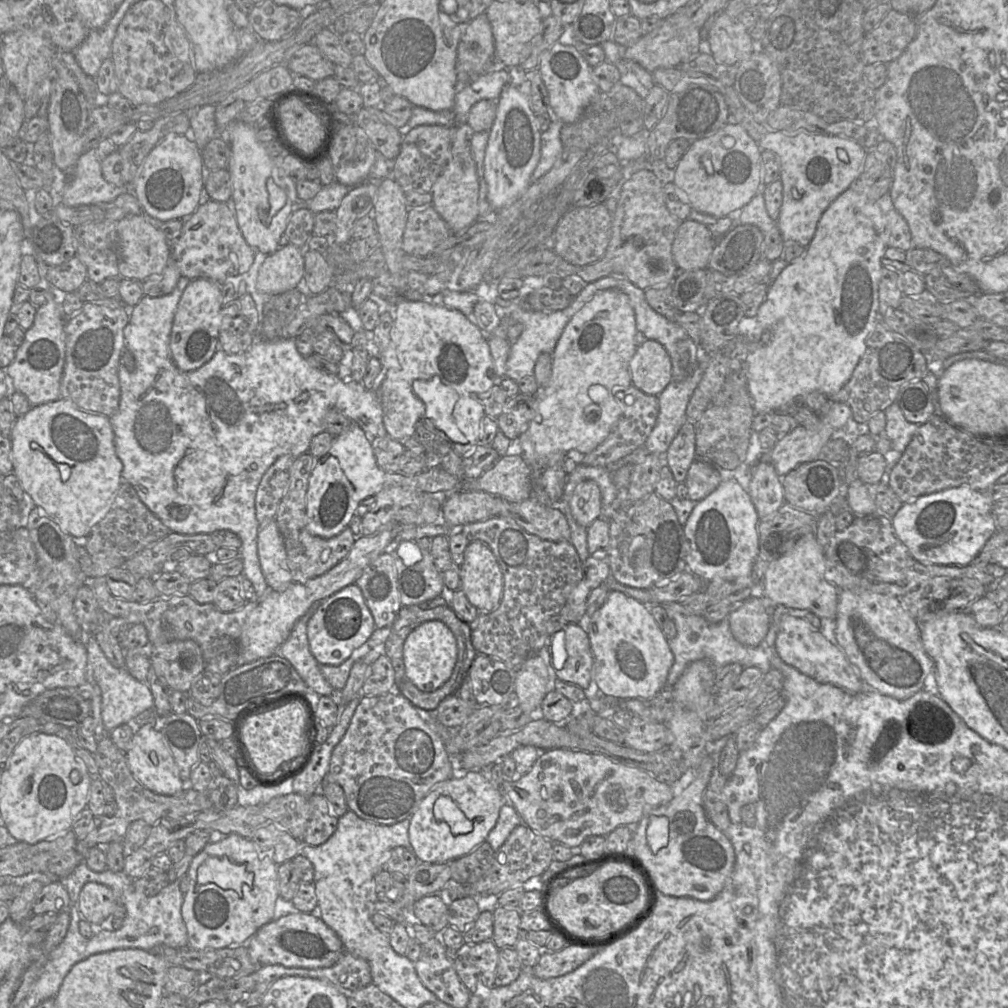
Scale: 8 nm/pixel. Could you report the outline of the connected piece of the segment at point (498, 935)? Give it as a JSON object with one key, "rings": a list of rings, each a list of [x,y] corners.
{"rings":[[[497,906],[494,909],[492,941],[498,949],[515,947],[519,940],[520,918],[518,908]]]}

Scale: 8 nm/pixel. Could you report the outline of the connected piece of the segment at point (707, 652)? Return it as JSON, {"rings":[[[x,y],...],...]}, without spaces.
{"rings":[[[671,602],[663,605],[670,620],[677,629],[674,639],[669,640],[669,647],[674,655],[674,663],[668,673],[667,687],[673,687],[687,666],[696,661],[708,660],[715,668],[721,668],[730,663],[738,663],[745,667],[757,667],[764,674],[772,669],[769,657],[762,645],[748,647],[739,643],[732,635],[728,619],[719,623],[709,623],[701,615],[688,614],[679,603]]]}

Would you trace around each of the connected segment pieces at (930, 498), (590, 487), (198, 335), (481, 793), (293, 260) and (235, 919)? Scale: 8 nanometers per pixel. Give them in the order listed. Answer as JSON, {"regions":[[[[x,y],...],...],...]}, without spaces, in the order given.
{"regions":[[[[959,486],[923,495],[904,503],[901,509],[890,517],[899,539],[907,546],[911,555],[924,565],[969,565],[996,532],[992,498],[969,486]]],[[[593,480],[577,484],[569,500],[573,518],[578,524],[587,528],[601,515],[601,492]]],[[[206,278],[190,281],[178,303],[170,334],[171,356],[178,369],[184,372],[197,370],[214,356],[219,349],[221,310],[219,284]]],[[[480,771],[462,772],[459,777],[450,777],[434,786],[421,800],[410,817],[408,837],[413,854],[420,862],[452,862],[470,853],[486,841],[487,835],[495,826],[505,797]]],[[[287,244],[266,255],[258,271],[257,290],[266,295],[277,295],[296,289],[304,278],[303,250]]],[[[232,833],[218,842],[208,842],[189,865],[189,887],[181,907],[187,928],[188,947],[196,950],[219,949],[246,944],[256,932],[273,920],[279,895],[278,865],[248,838]]]]}

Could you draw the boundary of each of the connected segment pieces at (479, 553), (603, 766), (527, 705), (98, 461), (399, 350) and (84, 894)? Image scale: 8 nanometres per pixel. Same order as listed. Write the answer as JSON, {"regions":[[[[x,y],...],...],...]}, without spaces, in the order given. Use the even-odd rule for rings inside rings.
{"regions":[[[[470,541],[460,566],[460,589],[479,612],[498,608],[503,594],[503,574],[491,549],[482,541]]],[[[554,748],[540,752],[540,756],[530,769],[528,773],[518,780],[506,784],[506,798],[510,803],[524,824],[530,827],[539,835],[550,840],[552,843],[561,843],[569,848],[578,848],[583,841],[592,835],[607,836],[611,831],[621,825],[628,826],[632,832],[636,829],[637,823],[641,820],[643,815],[653,807],[668,803],[674,797],[673,786],[670,783],[662,782],[654,778],[648,772],[637,767],[628,766],[619,762],[612,761],[608,757],[598,753],[589,753],[585,751],[573,751],[569,749]]],[[[539,655],[528,658],[517,671],[515,693],[531,720],[542,718],[541,704],[547,694],[548,668]]],[[[61,398],[54,402],[32,406],[30,411],[28,411],[23,416],[19,416],[16,419],[9,438],[12,444],[12,473],[20,481],[23,490],[31,496],[36,506],[42,508],[45,514],[53,519],[65,533],[72,536],[74,539],[85,539],[84,537],[91,530],[91,528],[110,510],[114,497],[123,480],[123,464],[118,458],[115,451],[114,433],[109,417],[106,417],[99,413],[82,410],[81,408],[77,407],[72,401]]],[[[399,299],[395,313],[390,343],[380,359],[385,368],[385,379],[379,389],[379,396],[388,436],[395,440],[412,438],[416,424],[423,420],[430,431],[442,439],[450,440],[451,448],[456,454],[461,457],[469,455],[480,443],[485,416],[483,397],[498,382],[487,339],[467,316],[445,305]]],[[[98,882],[83,885],[77,900],[82,918],[91,925],[100,925],[115,909],[115,895],[111,888]]]]}

